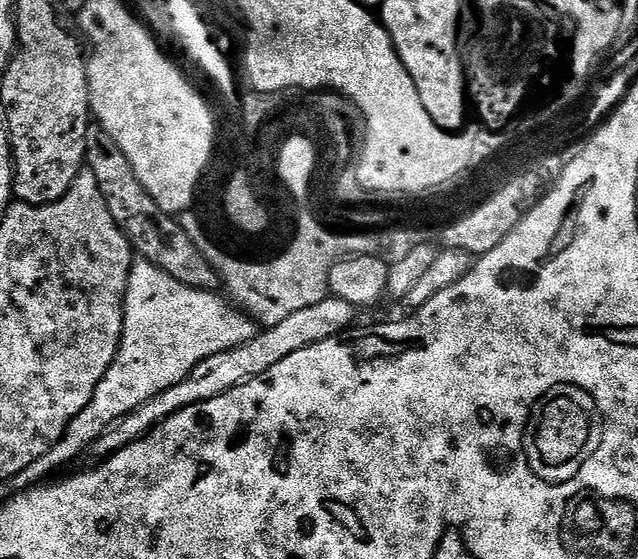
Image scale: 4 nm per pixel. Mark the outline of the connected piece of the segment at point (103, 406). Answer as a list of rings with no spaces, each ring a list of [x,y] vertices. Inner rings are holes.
[[[137,259],[128,275],[128,292],[124,295],[124,333],[114,362],[106,370],[102,382],[98,382],[98,390],[94,390],[94,398],[86,410],[70,422],[64,437],[41,460],[22,473],[23,479],[40,482],[48,478],[43,476],[66,467],[87,448],[89,451],[111,424],[150,398],[162,394],[162,390],[170,390],[170,386],[182,382],[198,362],[250,342],[257,331],[252,317],[229,303],[223,295],[186,286],[178,282],[178,278],[170,278],[170,274],[156,264]]]

